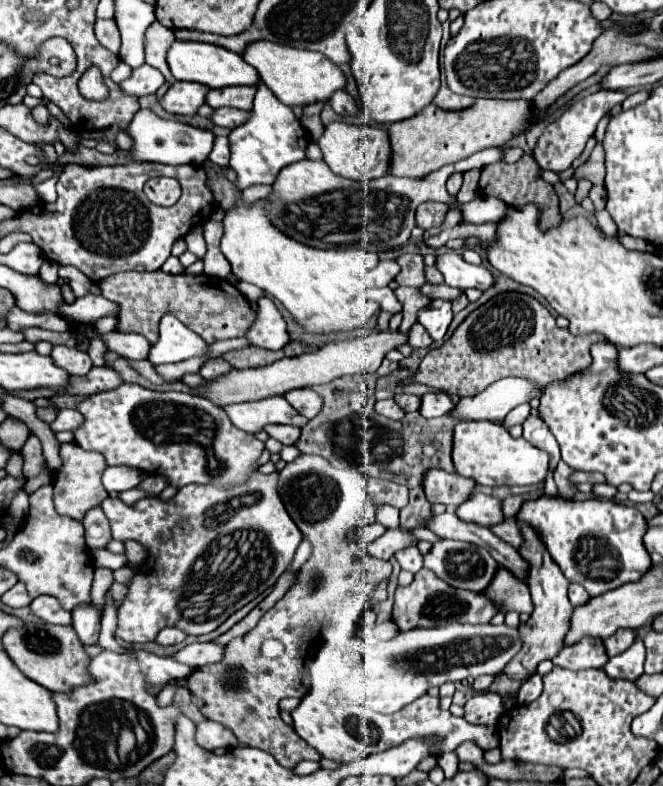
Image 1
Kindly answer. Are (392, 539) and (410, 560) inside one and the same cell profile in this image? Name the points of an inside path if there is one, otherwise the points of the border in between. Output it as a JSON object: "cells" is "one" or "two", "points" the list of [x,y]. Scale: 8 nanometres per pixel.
{"cells":"two","points":[[394,556],[396,555],[396,553],[398,553],[399,550],[406,549],[410,545],[417,545]]}

